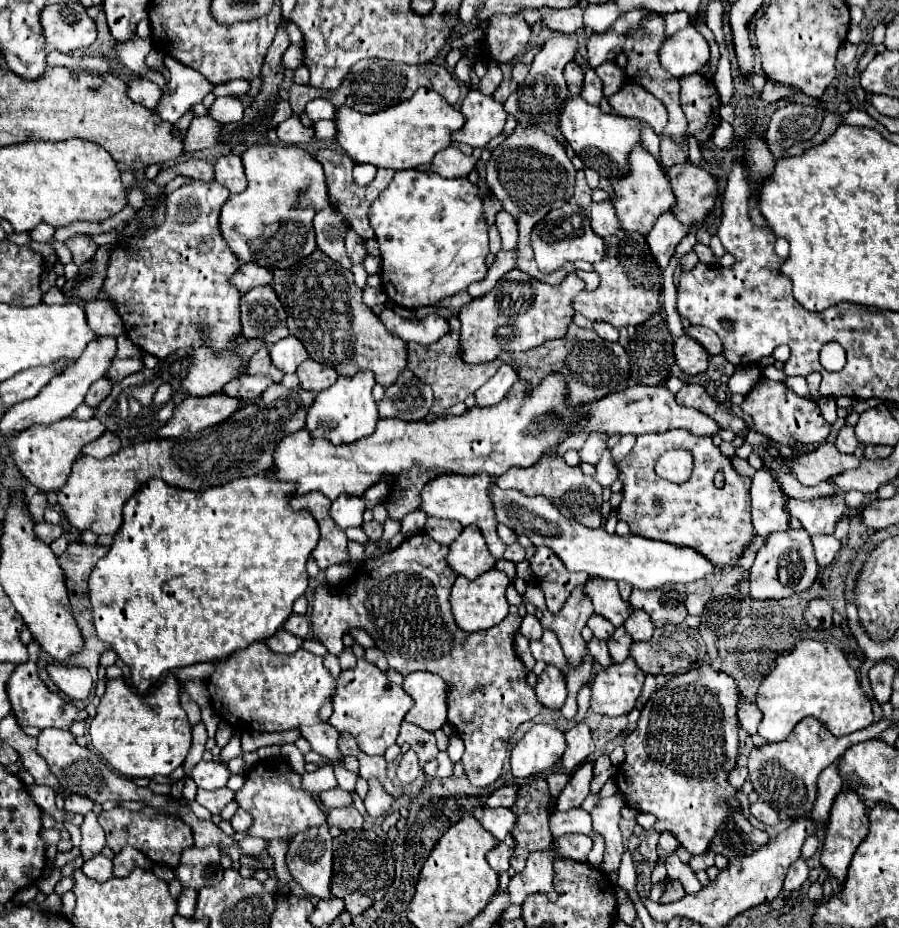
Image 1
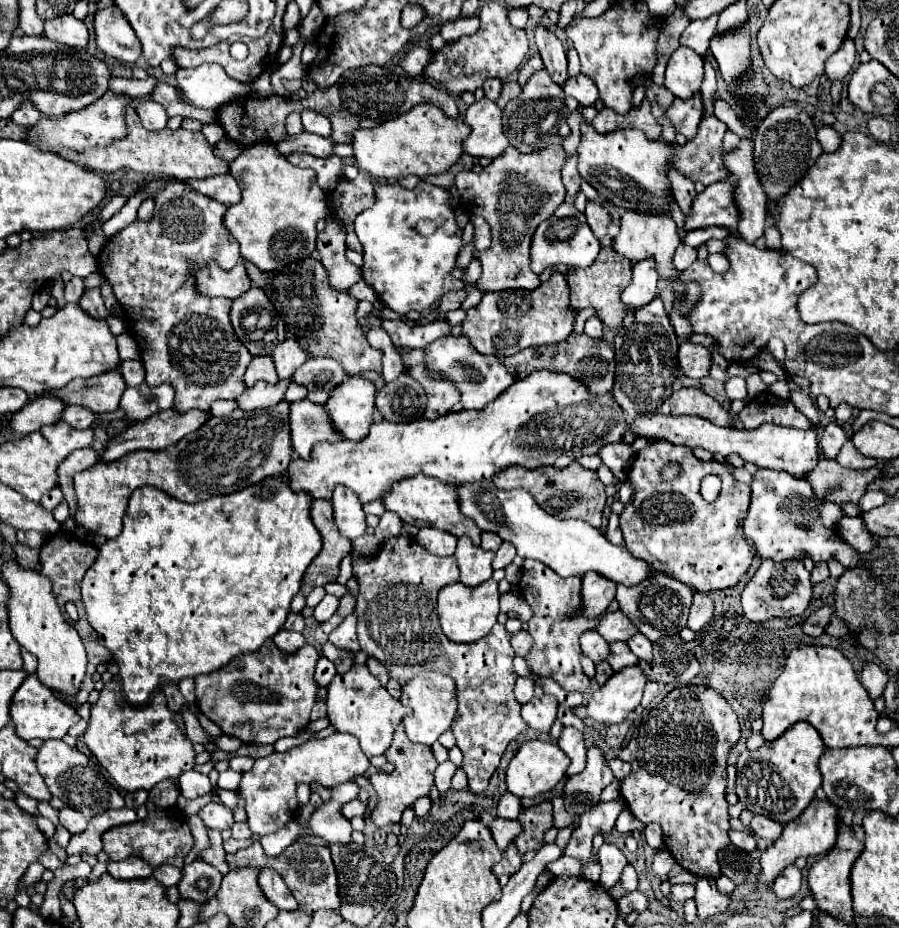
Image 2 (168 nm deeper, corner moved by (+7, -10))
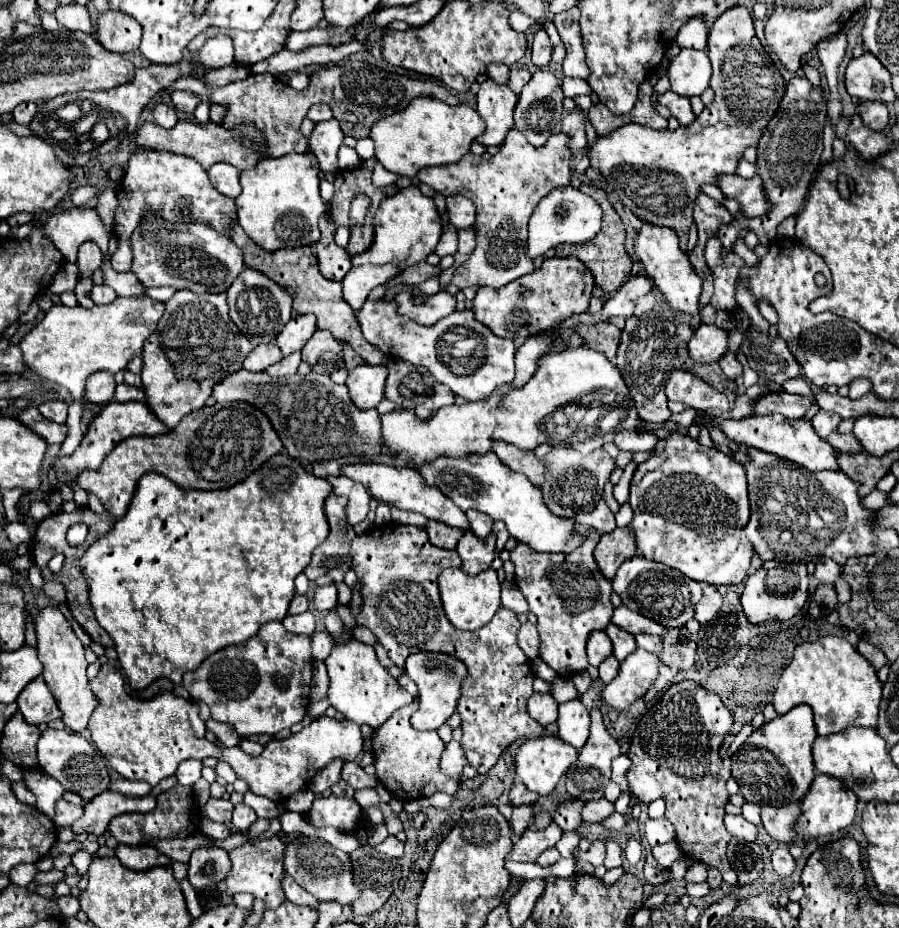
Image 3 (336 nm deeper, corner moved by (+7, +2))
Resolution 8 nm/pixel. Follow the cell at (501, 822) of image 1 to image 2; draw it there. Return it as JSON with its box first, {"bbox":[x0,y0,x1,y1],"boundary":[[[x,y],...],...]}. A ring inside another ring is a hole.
{"bbox":[489,819,523,849],"boundary":[[[495,819],[491,825],[489,825],[489,829],[491,829],[491,833],[493,833],[493,839],[497,841],[497,847],[499,849],[507,849],[513,841],[515,841],[515,837],[523,831],[523,827],[519,829],[519,821],[511,821],[511,819]]]}

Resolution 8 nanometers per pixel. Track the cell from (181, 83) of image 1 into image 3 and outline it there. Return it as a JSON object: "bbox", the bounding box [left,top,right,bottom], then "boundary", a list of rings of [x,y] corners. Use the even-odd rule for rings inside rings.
{"bbox":[195,35,233,69],"boundary":[[[217,35],[209,39],[201,51],[197,53],[195,63],[201,69],[221,69],[233,63],[233,41],[225,35]]]}

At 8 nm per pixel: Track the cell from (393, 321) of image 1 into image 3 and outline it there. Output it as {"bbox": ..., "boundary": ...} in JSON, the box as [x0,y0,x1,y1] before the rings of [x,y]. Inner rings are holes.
{"bbox":[395,291,455,325],"boundary":[[[401,291],[395,295],[395,301],[397,301],[397,313],[409,317],[419,325],[433,325],[445,315],[455,311],[455,297],[445,291],[439,291],[437,295],[431,295],[421,303],[415,303],[409,291]]]}

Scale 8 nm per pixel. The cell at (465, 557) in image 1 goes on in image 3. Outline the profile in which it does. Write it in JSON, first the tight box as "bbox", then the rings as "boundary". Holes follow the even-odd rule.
{"bbox":[457,531,495,575],"boundary":[[[465,531],[463,537],[457,543],[457,553],[459,553],[461,561],[463,561],[461,569],[465,573],[477,575],[477,573],[489,569],[493,559],[495,559],[495,537],[491,533],[487,537],[487,541],[485,541],[485,539],[475,537],[475,533]]]}

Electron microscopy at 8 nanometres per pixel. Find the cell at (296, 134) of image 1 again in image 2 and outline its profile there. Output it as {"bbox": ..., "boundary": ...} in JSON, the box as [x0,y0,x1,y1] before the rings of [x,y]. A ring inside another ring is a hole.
{"bbox":[277,133,335,159],"boundary":[[[301,133],[301,135],[291,135],[285,141],[277,143],[277,149],[283,155],[291,155],[291,151],[299,151],[299,153],[309,153],[313,157],[321,157],[327,159],[333,155],[333,147],[335,141],[331,137],[319,137],[313,133]]]}

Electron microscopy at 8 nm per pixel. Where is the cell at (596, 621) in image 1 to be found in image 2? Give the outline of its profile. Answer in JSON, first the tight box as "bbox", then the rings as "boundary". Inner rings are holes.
{"bbox":[581,631,609,661],"boundary":[[[589,631],[581,635],[581,651],[591,661],[603,661],[609,655],[609,643],[597,631]]]}

